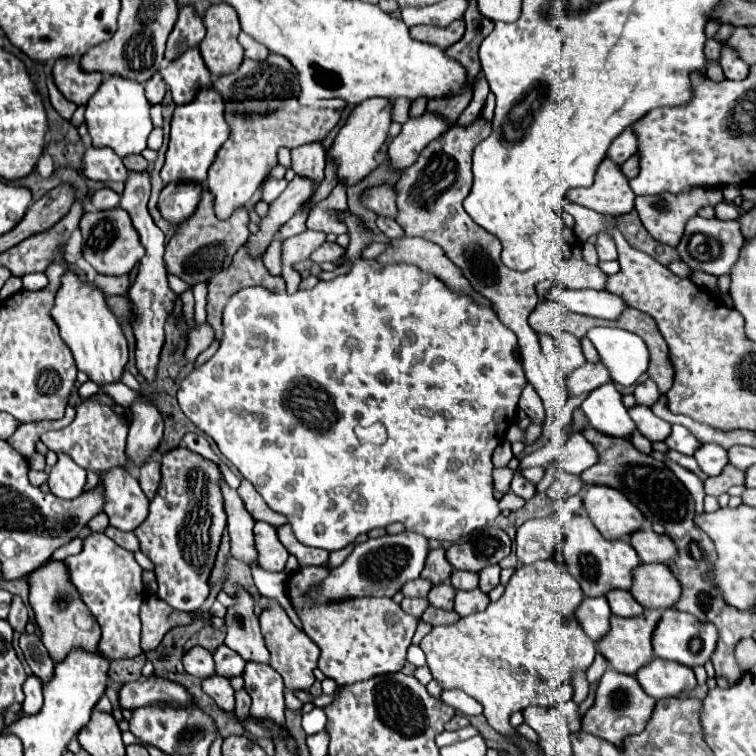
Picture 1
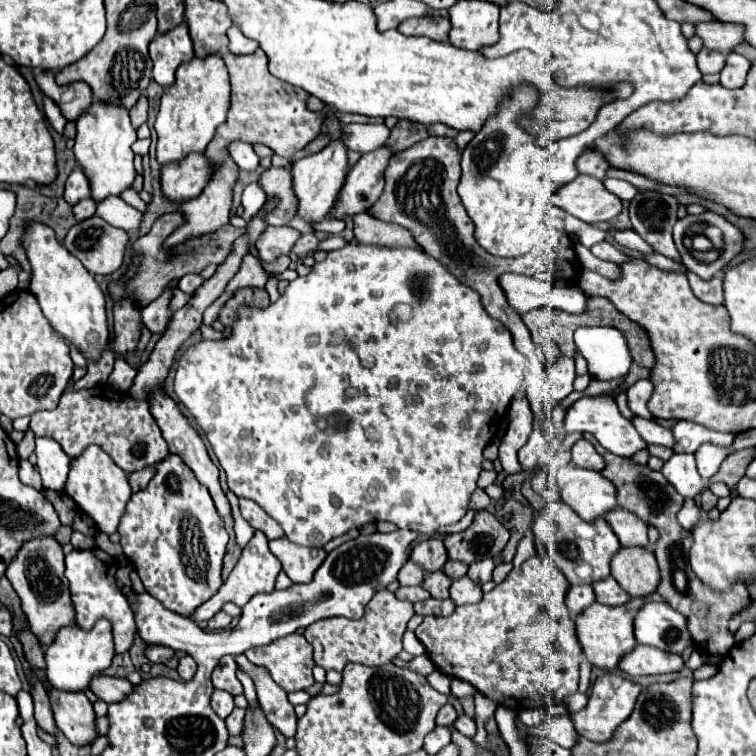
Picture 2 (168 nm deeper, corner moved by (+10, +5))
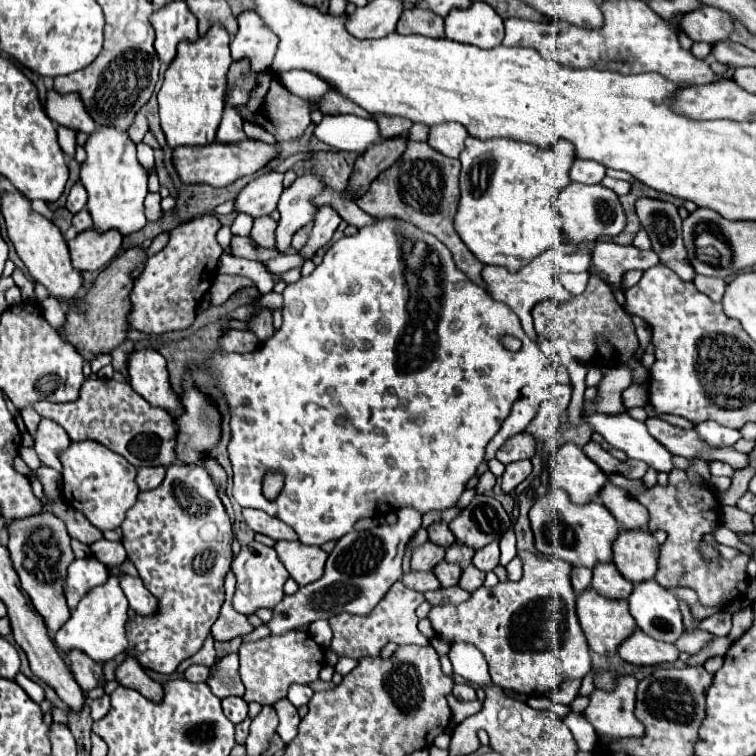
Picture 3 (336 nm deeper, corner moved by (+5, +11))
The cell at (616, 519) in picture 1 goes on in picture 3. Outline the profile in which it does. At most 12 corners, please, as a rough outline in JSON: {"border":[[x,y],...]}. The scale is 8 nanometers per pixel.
{"border":[[575,443],[549,455],[549,485],[575,505],[599,497],[609,477]]}

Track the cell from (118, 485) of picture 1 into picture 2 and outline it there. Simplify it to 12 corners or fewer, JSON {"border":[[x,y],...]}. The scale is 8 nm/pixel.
{"border":[[98,445],[72,459],[64,493],[106,535],[132,495]]}

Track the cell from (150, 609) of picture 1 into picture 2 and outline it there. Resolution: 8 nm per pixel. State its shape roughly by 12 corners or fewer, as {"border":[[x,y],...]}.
{"border":[[256,531],[222,591],[190,617],[208,621],[224,603],[244,607],[272,593],[280,561]]}

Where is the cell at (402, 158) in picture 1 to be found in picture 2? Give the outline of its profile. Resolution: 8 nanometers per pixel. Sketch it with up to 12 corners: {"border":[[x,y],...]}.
{"border":[[392,153],[362,155],[348,171],[330,215],[368,211],[382,195]]}

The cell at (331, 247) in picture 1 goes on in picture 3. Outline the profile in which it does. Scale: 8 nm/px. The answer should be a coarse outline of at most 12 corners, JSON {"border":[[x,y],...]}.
{"border":[[313,223],[301,227],[291,245],[299,251],[307,245]]}

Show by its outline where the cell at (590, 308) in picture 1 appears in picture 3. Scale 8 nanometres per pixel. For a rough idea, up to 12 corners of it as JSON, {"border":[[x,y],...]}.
{"border":[[545,255],[511,271],[487,265],[483,279],[495,301],[521,319],[536,342],[531,309],[543,299],[571,301]]}

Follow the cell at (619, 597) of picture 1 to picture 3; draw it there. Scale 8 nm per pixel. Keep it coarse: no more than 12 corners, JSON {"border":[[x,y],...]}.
{"border":[[613,563],[595,565],[591,585],[609,599],[633,591]]}

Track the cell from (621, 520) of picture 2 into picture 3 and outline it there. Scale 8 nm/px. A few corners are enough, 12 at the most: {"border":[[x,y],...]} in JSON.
{"border":[[609,485],[599,499],[623,529],[647,529],[647,509]]}

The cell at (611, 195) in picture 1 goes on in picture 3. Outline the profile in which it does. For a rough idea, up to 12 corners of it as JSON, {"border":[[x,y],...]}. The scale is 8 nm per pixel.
{"border":[[605,185],[557,195],[569,243],[617,235],[625,213]]}

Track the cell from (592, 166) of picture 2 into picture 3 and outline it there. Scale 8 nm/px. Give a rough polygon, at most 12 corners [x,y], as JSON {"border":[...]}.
{"border":[[575,159],[571,181],[601,183],[605,167],[595,161]]}

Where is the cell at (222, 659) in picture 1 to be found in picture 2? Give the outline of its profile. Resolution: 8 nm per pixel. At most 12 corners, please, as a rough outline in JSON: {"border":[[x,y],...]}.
{"border":[[226,655],[212,673],[214,689],[240,695],[236,661]]}

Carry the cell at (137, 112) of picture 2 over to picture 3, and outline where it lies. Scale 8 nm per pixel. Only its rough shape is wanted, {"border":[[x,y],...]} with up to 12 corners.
{"border":[[139,111],[131,127],[129,137],[135,143],[143,141],[147,133],[147,117]]}

